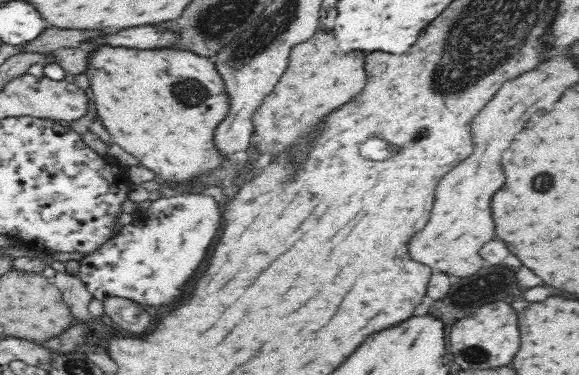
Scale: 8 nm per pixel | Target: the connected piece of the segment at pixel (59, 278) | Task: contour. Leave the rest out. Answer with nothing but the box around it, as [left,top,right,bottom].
[50,266,93,322]

